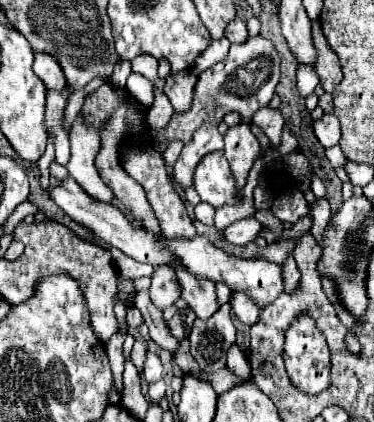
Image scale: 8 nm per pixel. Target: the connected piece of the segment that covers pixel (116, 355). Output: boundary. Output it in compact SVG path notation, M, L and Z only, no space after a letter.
M125 322L124 327L121 331L114 334L105 346L107 357L109 358L110 367L114 378L114 386L122 395L123 391L123 380L122 374L124 371L124 357L123 357L123 343L128 333L128 325Z

